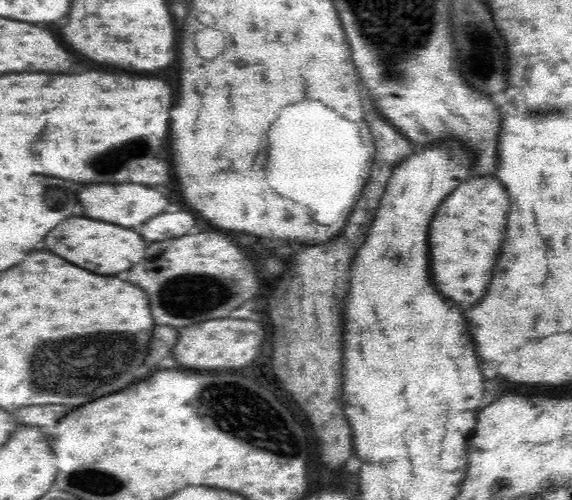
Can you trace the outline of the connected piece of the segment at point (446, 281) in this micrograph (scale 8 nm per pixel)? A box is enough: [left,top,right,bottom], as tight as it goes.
[429,175,509,305]

